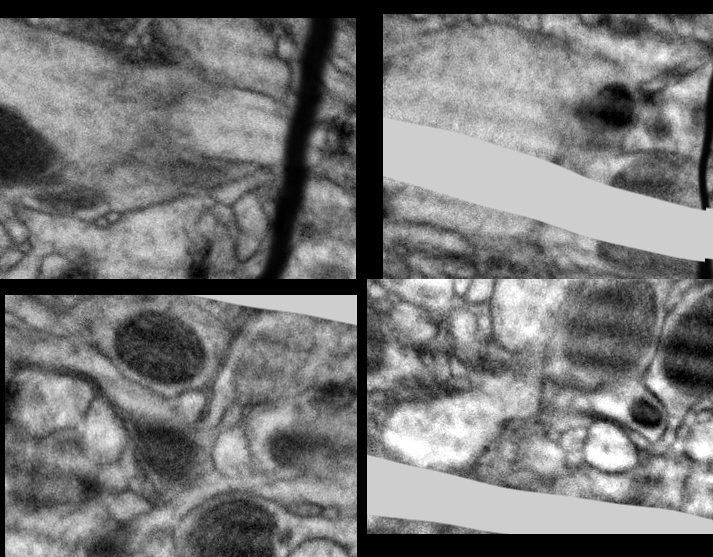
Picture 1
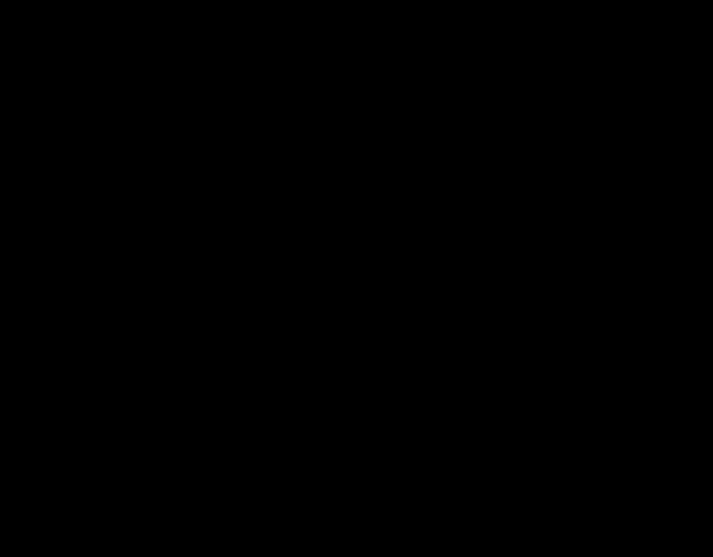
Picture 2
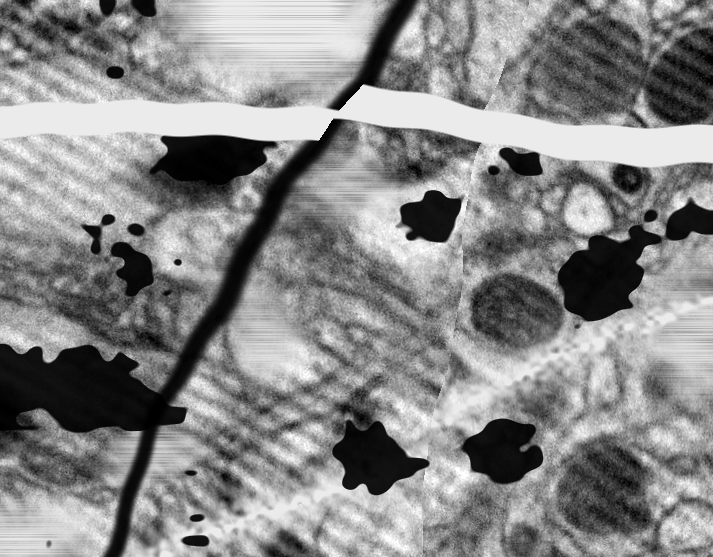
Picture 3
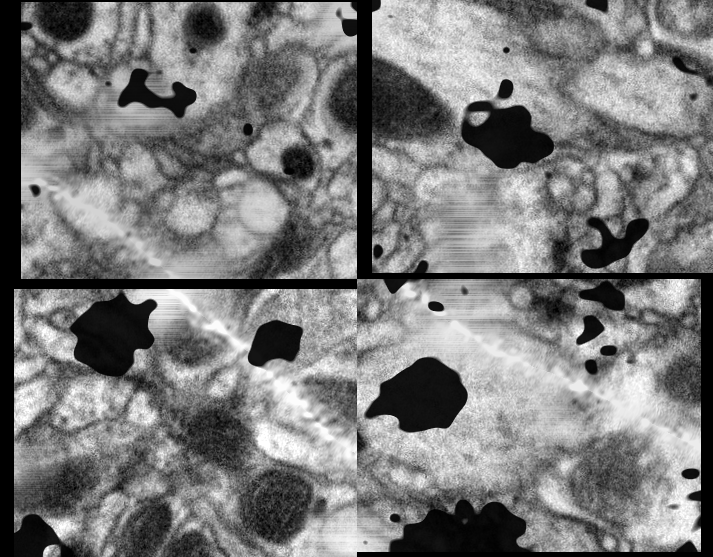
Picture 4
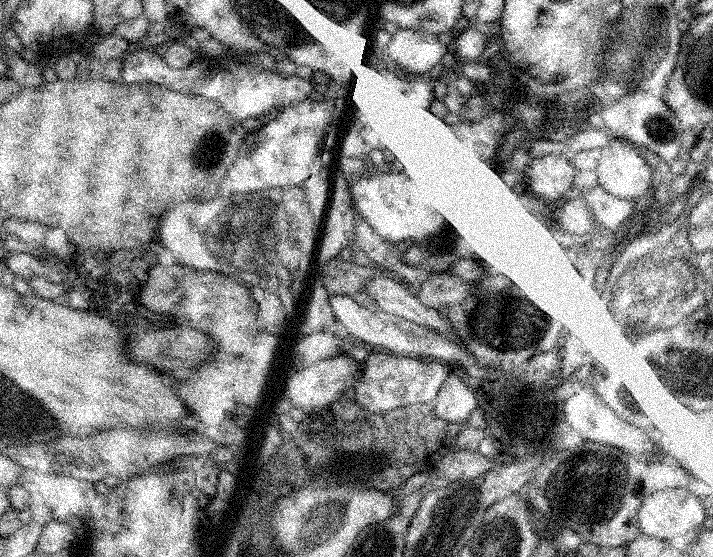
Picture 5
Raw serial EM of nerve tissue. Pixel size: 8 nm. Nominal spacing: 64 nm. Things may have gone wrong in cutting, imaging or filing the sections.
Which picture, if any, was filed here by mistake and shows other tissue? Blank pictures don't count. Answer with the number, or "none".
none

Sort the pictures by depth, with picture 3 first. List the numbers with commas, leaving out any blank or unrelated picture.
3, 1, 5, 4

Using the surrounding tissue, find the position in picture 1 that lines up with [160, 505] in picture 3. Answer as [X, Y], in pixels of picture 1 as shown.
[207, 236]

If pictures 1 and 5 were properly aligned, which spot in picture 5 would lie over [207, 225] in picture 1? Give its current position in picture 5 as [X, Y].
[212, 471]

